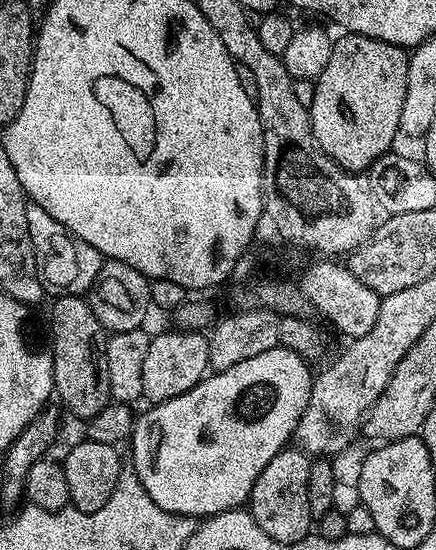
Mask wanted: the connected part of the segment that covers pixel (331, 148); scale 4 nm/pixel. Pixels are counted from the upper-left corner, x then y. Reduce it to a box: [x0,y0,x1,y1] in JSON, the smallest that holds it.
[308,32,409,175]

